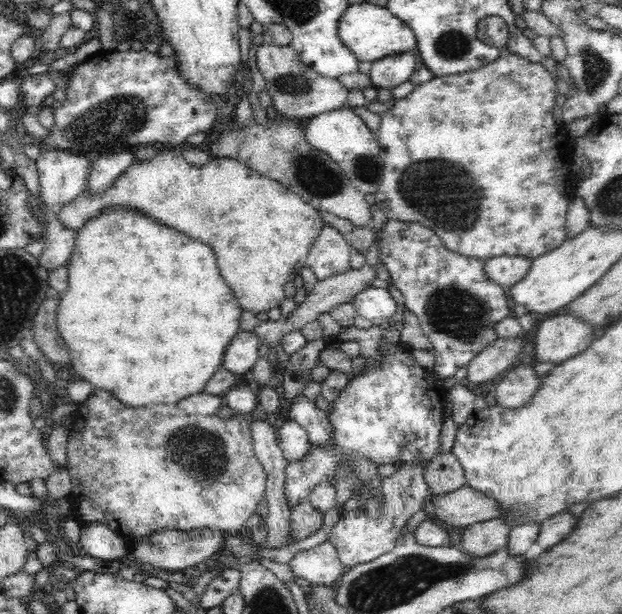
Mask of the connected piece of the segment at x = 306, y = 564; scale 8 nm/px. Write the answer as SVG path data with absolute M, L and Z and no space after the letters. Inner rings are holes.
M326 540L308 550L299 551L289 565L294 575L314 586L334 588L345 574L334 544Z

